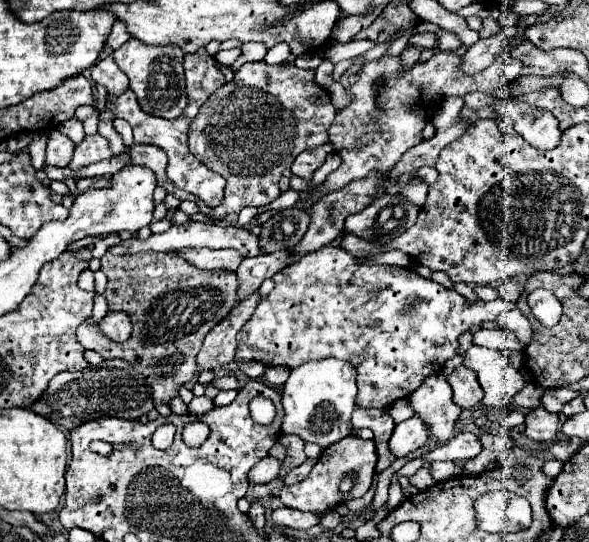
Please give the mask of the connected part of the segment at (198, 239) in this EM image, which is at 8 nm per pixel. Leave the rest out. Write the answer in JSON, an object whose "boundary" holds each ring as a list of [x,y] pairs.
{"boundary":[[[184,223],[184,225],[172,225],[168,231],[160,235],[150,235],[148,239],[138,239],[130,237],[120,241],[118,245],[108,247],[112,255],[132,255],[132,253],[146,253],[146,251],[178,251],[184,247],[208,247],[208,249],[226,249],[234,247],[238,249],[244,257],[256,257],[260,247],[258,247],[258,237],[248,233],[246,229],[240,227],[226,227],[226,225],[214,225],[214,223]]]}

